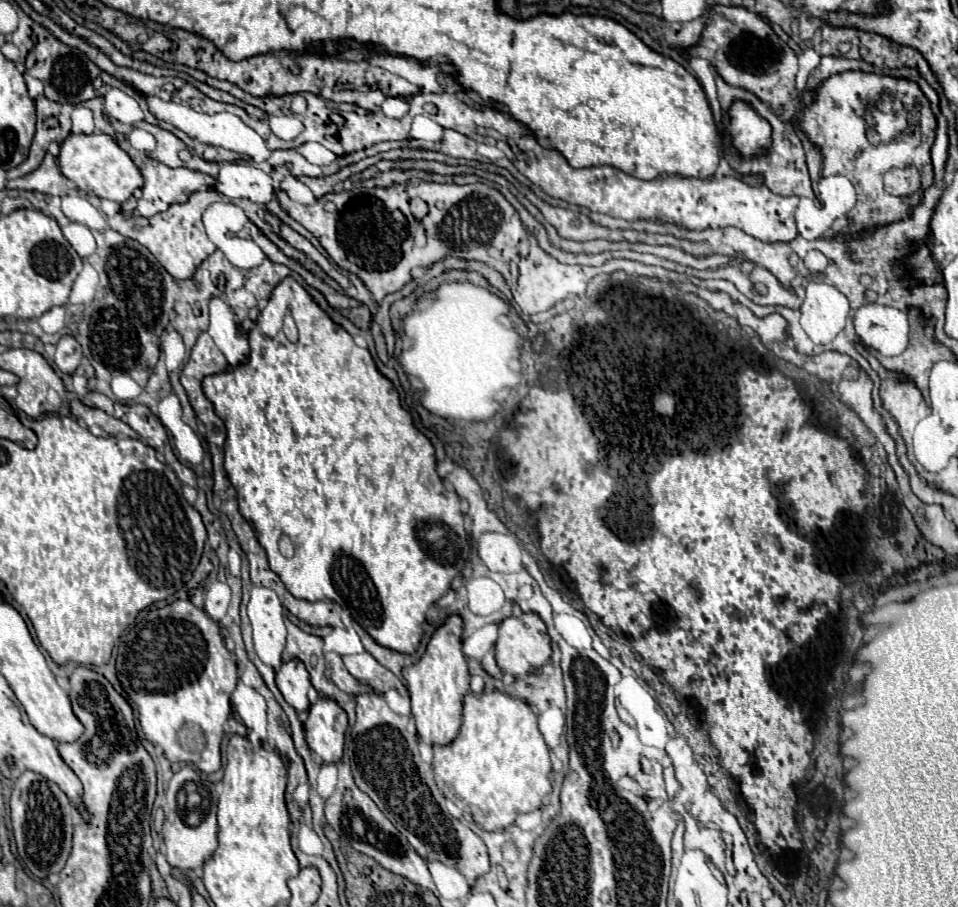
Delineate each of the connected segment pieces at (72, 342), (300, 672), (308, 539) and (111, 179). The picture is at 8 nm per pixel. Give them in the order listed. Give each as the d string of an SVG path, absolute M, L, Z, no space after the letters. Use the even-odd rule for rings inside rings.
M62 335L60 341L56 343L54 355L54 363L58 365L58 369L64 373L74 373L76 367L80 365L80 359L82 359L80 343L72 335Z
M288 659L280 665L276 673L276 685L284 699L296 709L306 711L310 707L308 701L308 687L310 687L310 675L300 659Z
M286 277L282 279L274 289L264 309L260 309L258 319L254 321L254 327L248 331L248 343L250 343L250 355L244 363L226 367L220 373L206 375L202 379L202 389L208 401L214 405L216 415L226 425L226 443L224 443L224 467L228 471L228 479L232 487L238 493L240 513L242 517L256 529L260 545L266 549L270 569L282 579L286 589L300 599L306 601L320 601L330 599L340 603L344 609L350 611L350 615L384 647L396 649L400 653L414 653L420 635L422 635L422 621L426 617L426 611L432 603L436 603L452 585L454 577L464 571L470 555L470 543L468 533L464 529L464 515L460 511L460 499L456 493L450 493L442 479L436 473L436 455L430 439L418 431L418 427L412 421L412 415L400 405L400 395L390 379L386 379L368 349L360 349L352 335L344 331L340 325L336 325L326 311L320 309L320 305L308 295L308 291L294 279ZM286 311L292 311L294 323L298 327L298 343L290 343L288 337L282 331L284 315ZM280 533L286 533L294 545L294 557L286 559L278 551L278 537Z
M70 133L60 143L60 155L56 161L62 175L66 175L72 183L76 183L78 189L116 203L124 203L126 199L132 197L134 189L142 187L142 175L138 167L128 157L128 153L122 151L118 143L106 133L90 133L90 135Z

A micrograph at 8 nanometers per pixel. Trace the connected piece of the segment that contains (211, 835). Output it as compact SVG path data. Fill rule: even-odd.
M178 773L174 775L174 779L170 781L168 789L166 789L166 801L164 801L164 825L162 825L162 835L164 835L164 843L166 843L166 859L172 867L178 867L178 869L196 869L204 863L204 859L208 859L216 845L218 845L218 823L217 823L217 807L216 813L208 813L206 819L202 819L202 823L198 825L188 825L184 823L182 815L178 813L178 807L176 807L176 791L180 789L182 781L178 781Z

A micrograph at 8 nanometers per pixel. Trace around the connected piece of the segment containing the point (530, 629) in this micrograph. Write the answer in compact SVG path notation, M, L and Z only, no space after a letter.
M522 613L506 617L500 623L498 641L496 641L496 663L504 673L512 673L514 677L524 677L526 673L534 671L536 667L542 667L550 659L550 637L546 633L544 621L534 613Z

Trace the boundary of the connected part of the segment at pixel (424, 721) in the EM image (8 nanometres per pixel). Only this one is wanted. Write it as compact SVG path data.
M450 613L444 623L432 633L428 647L418 663L404 667L402 675L412 699L412 715L416 719L418 737L428 745L448 743L456 737L462 721L462 699L468 691L470 671L462 653L462 617Z

